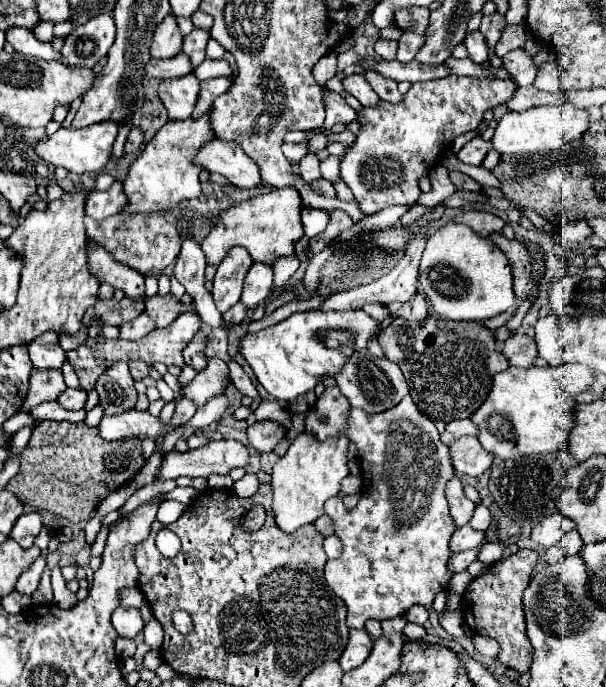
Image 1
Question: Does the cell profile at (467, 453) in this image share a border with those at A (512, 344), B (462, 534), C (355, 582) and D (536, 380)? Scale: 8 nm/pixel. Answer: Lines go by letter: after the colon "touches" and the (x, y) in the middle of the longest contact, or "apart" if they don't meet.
A: apart
B: apart
C: touches (450, 459)
D: touches (484, 447)

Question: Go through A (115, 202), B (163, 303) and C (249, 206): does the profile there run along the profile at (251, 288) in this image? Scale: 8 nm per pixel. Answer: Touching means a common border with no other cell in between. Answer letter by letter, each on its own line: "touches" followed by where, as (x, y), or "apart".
A: apart
B: apart
C: touches (263, 262)

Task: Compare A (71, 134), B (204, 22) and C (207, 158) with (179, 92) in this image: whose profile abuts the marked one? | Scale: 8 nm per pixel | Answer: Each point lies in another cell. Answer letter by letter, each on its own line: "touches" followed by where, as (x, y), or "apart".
A: apart
B: apart
C: apart

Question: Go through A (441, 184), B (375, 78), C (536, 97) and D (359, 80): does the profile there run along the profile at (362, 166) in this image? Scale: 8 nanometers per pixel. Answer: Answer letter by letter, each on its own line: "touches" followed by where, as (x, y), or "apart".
A: touches (431, 169)
B: touches (391, 102)
C: touches (512, 96)
D: touches (371, 105)

